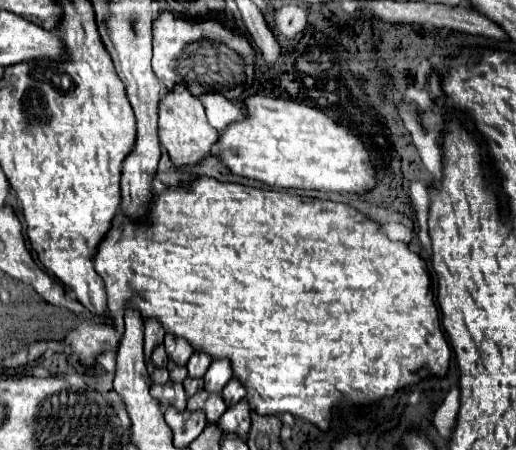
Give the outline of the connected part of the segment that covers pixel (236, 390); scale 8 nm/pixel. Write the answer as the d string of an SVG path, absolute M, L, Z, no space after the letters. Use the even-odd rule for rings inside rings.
M232 377L232 379L226 383L222 395L224 395L224 399L226 399L226 405L234 405L234 403L238 403L238 401L242 401L242 399L246 397L246 389L244 389L244 385L242 385L236 377Z

